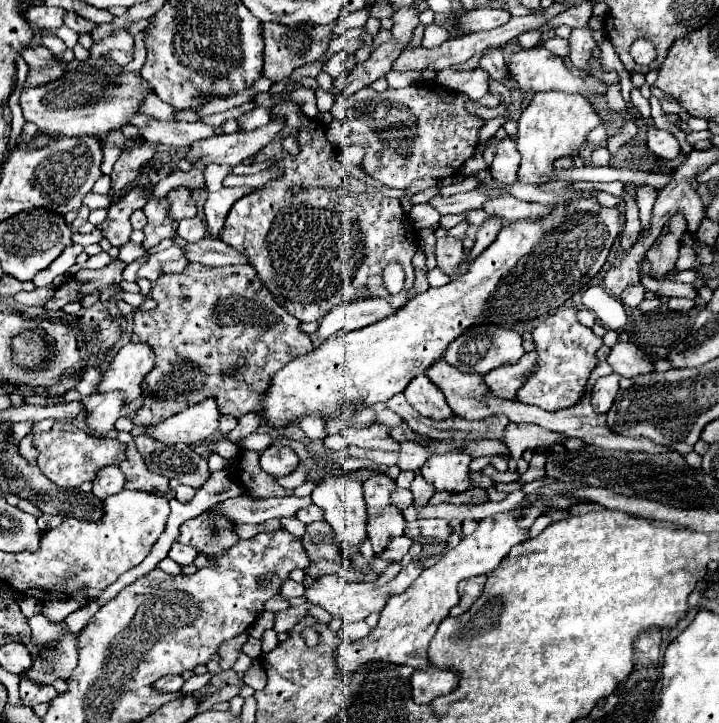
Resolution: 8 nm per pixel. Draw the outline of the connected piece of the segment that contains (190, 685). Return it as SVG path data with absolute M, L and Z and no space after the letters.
M206 672L206 674L202 674L202 676L198 676L198 674L194 674L190 680L186 680L184 682L184 686L182 686L182 690L179 692L182 695L190 694L190 692L200 692L206 684L208 684L208 680L212 678L212 674L210 672Z

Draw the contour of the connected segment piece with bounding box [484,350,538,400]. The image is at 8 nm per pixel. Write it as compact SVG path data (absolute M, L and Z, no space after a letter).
M532 350L528 354L524 354L522 360L518 360L518 364L512 366L502 366L502 368L494 368L492 372L488 372L484 376L486 386L500 398L506 400L514 400L518 388L522 386L522 382L526 382L526 378L530 374L534 374L536 370L536 360L538 360L538 352Z

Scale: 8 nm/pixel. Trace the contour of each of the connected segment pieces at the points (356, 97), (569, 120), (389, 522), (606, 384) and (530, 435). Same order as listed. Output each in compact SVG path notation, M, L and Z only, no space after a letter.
M412 84L402 90L388 88L386 92L376 92L374 88L368 86L368 88L354 92L352 96L338 94L330 112L334 118L338 118L342 124L350 128L350 140L366 148L362 170L388 188L404 190L408 188L410 182L426 178L426 176L444 180L448 176L458 174L462 164L474 154L476 144L478 144L478 130L482 122L476 122L474 116L468 114L468 110L464 108L466 100L468 100L466 94L450 92L438 84L434 86L432 84Z
M548 90L532 98L532 102L524 108L520 120L518 120L518 138L516 138L516 150L522 156L520 168L518 168L518 180L526 184L542 184L552 174L552 162L560 156L570 154L576 150L586 134L600 126L604 120L598 114L598 110L592 106L592 102L580 94L580 92L560 92L560 90Z
M376 474L364 482L364 500L366 500L366 532L374 546L374 552L382 552L386 544L404 534L406 520L402 510L392 504L392 492L396 482L384 474Z
M612 372L612 374L602 376L602 378L596 380L596 384L592 388L592 404L594 404L596 412L608 412L610 410L614 398L616 398L616 392L618 392L620 378L622 376Z
M510 422L500 438L502 444L510 450L510 456L518 462L522 458L522 452L528 448L542 448L550 446L554 442L560 442L560 434L554 434L550 430L544 430L534 424L514 424Z

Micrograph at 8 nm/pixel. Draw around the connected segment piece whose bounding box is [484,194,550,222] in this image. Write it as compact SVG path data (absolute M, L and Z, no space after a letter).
M510 194L500 196L500 198L492 198L484 204L484 210L488 214L498 214L508 222L520 220L520 218L540 218L544 214L550 212L548 206L540 206L540 204L532 204L532 202L522 202Z

